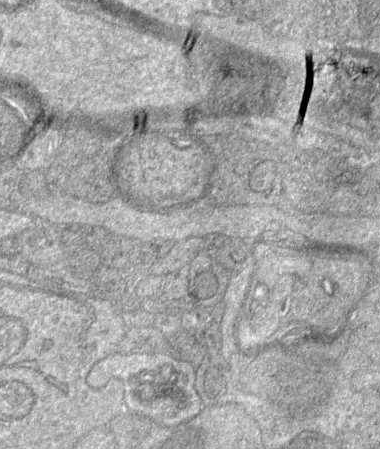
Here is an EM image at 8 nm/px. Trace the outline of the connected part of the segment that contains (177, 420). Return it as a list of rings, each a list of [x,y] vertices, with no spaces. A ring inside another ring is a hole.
[[[133,381],[130,383],[125,383],[124,409],[128,412],[141,414],[148,417],[149,419],[151,419],[154,425],[161,425],[170,428],[176,428],[182,424],[187,424],[187,422],[194,418],[192,417],[193,411],[188,411],[187,405],[185,405],[185,407],[183,404],[180,405],[179,402],[172,395],[165,395],[165,398],[161,400],[159,400],[159,397],[157,396],[159,396],[159,394],[155,395],[153,398],[144,399],[142,392],[141,398],[139,382]]]

